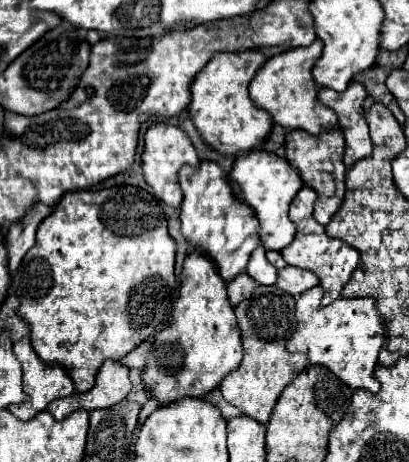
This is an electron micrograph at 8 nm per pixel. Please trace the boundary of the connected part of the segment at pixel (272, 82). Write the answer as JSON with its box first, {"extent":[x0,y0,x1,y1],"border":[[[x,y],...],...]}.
{"extent":[250,39,338,135],"border":[[[316,39],[308,47],[296,47],[278,53],[258,69],[254,81],[250,83],[252,101],[266,109],[278,125],[288,129],[304,129],[312,135],[320,135],[324,131],[338,127],[338,115],[318,101],[318,85],[312,79],[312,67],[322,55],[322,47],[324,43]]]}

